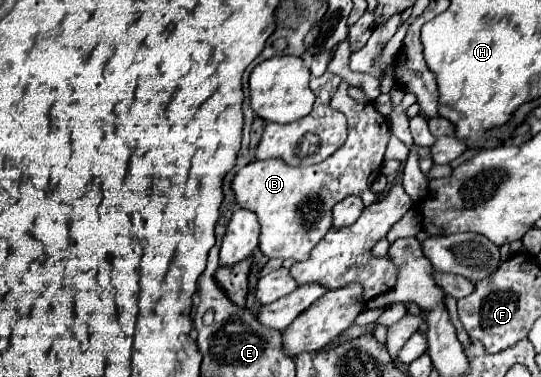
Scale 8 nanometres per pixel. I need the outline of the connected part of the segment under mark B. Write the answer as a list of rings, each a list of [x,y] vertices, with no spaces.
[[[341,81],[331,101],[331,107],[339,109],[349,123],[349,137],[339,151],[335,151],[323,163],[311,167],[287,167],[281,159],[253,161],[239,169],[239,173],[231,181],[237,205],[241,209],[253,211],[259,219],[259,249],[269,259],[279,257],[307,261],[311,249],[325,237],[325,233],[333,225],[331,211],[335,203],[339,203],[347,195],[359,195],[365,207],[377,201],[377,193],[371,191],[371,183],[375,181],[383,163],[383,153],[389,143],[391,131],[387,119],[375,109],[375,105],[355,103],[355,99],[347,95],[347,87],[349,85]]]

